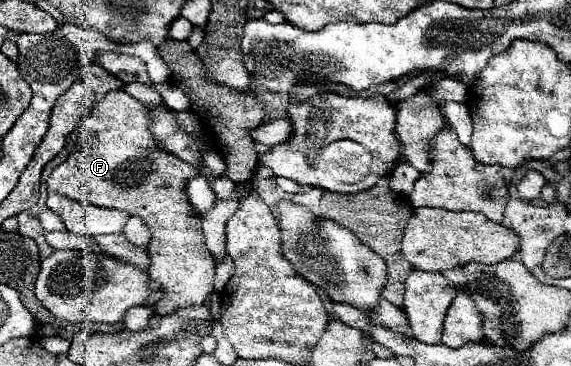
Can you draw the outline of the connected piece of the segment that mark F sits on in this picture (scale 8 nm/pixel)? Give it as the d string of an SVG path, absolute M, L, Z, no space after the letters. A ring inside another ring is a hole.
M123 90L107 92L95 102L91 114L79 122L79 132L89 136L85 146L59 164L47 178L47 190L99 208L125 210L139 216L151 230L149 278L161 288L155 314L171 314L177 308L203 304L214 292L215 264L205 252L201 220L191 216L191 204L183 192L185 182L197 176L197 168L163 152L151 132L145 106Z

